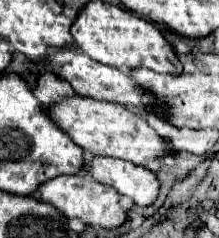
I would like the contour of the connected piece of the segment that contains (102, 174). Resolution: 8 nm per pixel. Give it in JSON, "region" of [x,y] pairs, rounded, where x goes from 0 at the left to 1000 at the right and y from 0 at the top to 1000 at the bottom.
{"region":[[[530,660],[393,668],[384,727],[402,727],[447,769],[521,786],[548,819],[594,828],[621,861],[703,853],[731,786],[712,735],[685,710]]]}

